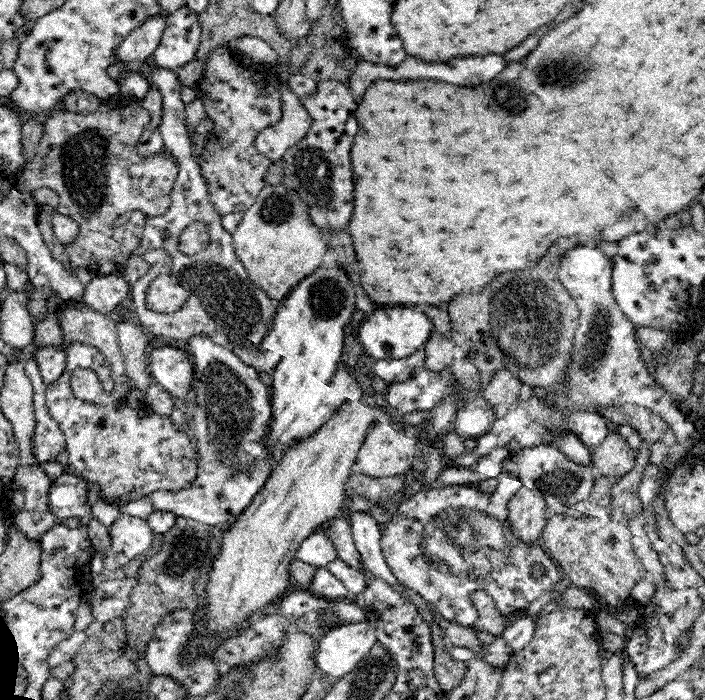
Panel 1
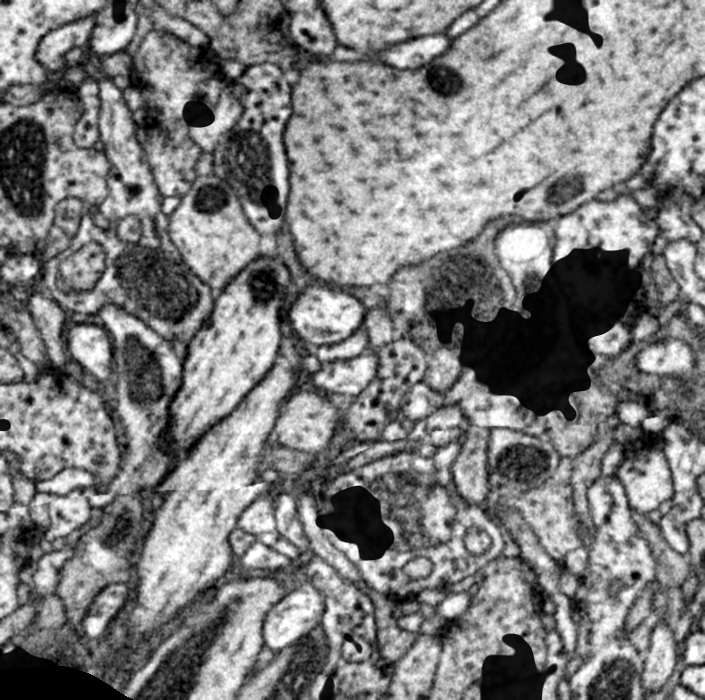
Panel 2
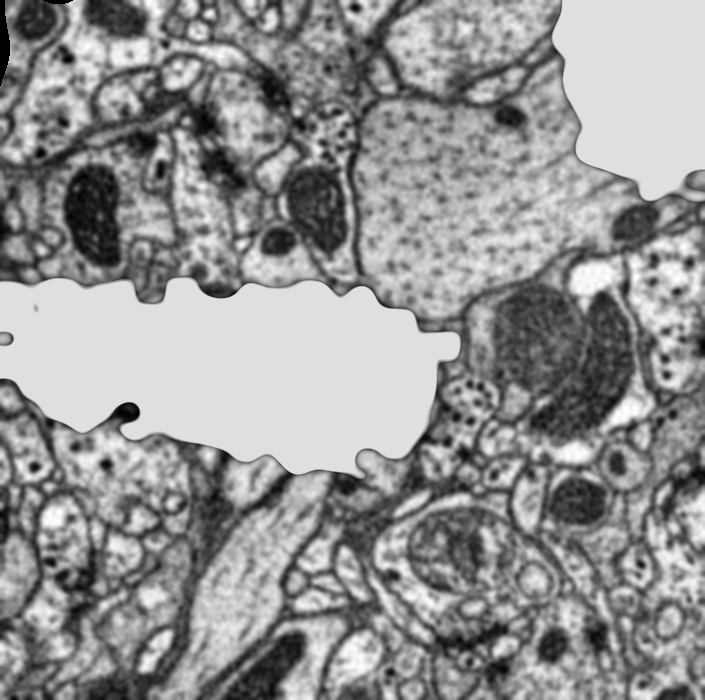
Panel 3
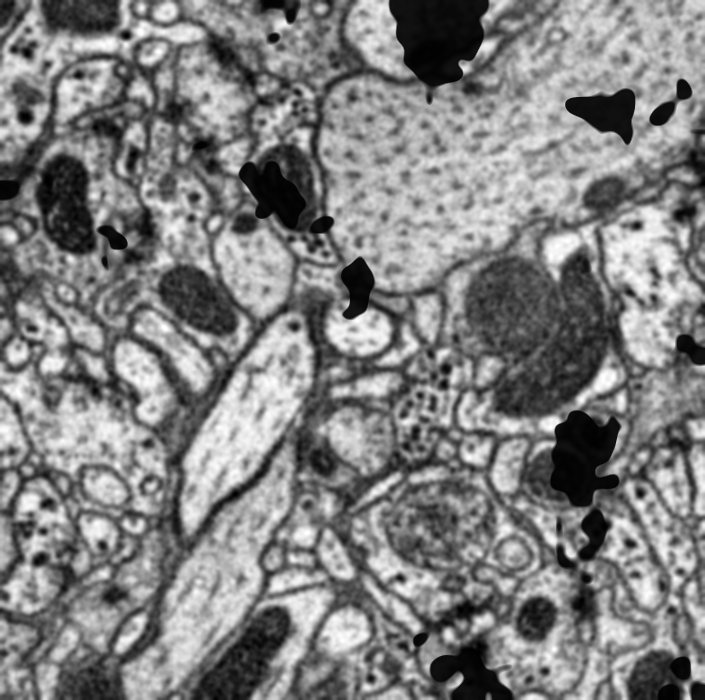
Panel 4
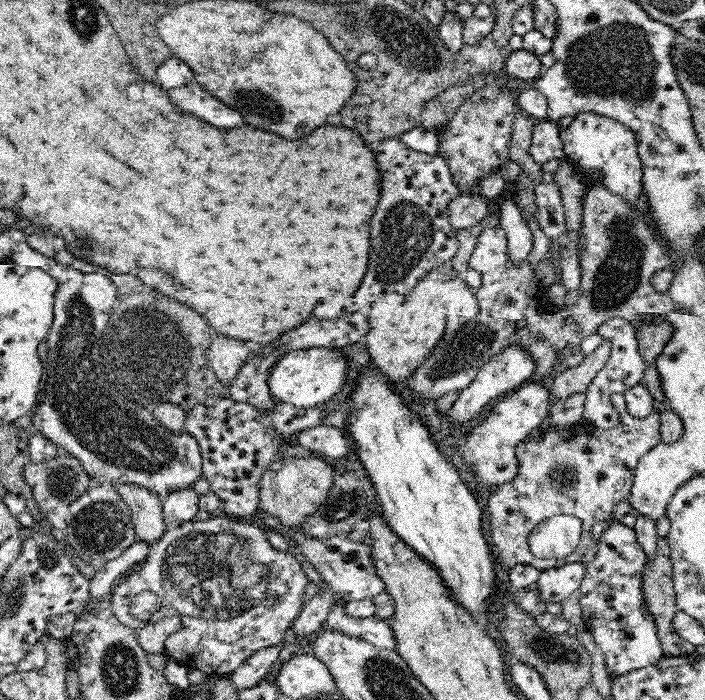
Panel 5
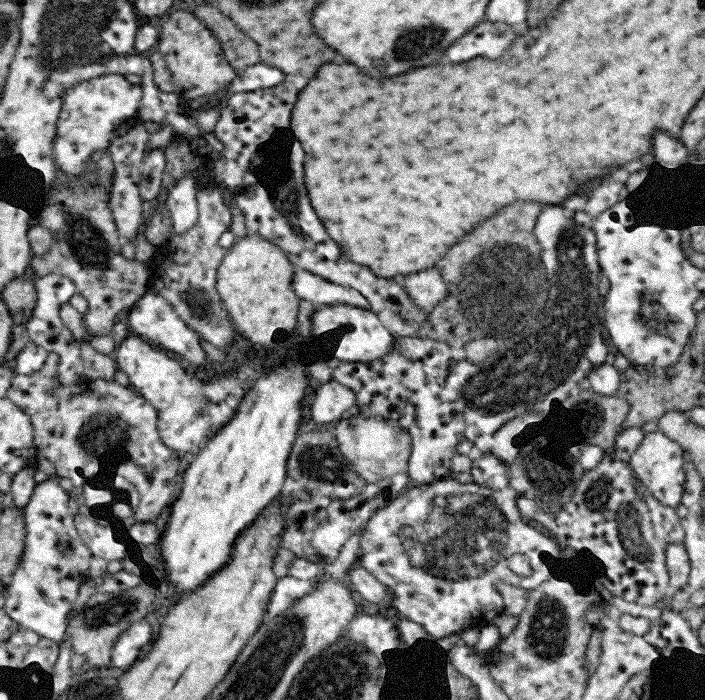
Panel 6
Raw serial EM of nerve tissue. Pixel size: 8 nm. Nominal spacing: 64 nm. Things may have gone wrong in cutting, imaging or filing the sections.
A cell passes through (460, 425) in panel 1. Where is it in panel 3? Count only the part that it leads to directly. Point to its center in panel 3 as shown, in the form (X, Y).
(567, 427)

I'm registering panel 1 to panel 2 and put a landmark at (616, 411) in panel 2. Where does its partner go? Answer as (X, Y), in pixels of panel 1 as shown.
(676, 432)

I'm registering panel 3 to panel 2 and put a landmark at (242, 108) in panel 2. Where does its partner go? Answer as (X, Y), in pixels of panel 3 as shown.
(310, 147)

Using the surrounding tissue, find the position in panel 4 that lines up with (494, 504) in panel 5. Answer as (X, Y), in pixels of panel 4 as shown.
(163, 452)

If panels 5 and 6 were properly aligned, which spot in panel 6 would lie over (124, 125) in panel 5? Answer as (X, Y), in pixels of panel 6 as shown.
(554, 62)

